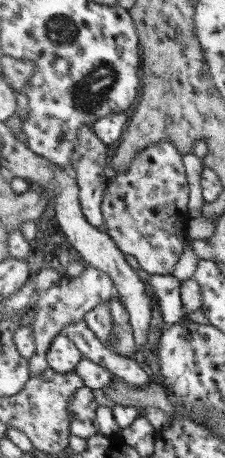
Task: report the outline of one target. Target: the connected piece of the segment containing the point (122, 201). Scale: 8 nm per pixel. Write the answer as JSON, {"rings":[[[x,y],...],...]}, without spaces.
{"rings":[[[164,140],[144,148],[132,161],[128,170],[117,174],[110,181],[107,193],[103,198],[103,215],[106,218],[106,232],[115,239],[116,244],[125,254],[132,254],[141,264],[142,273],[170,275],[183,256],[188,242],[187,230],[192,216],[189,213],[190,184],[184,166],[184,154],[175,142]]]}

